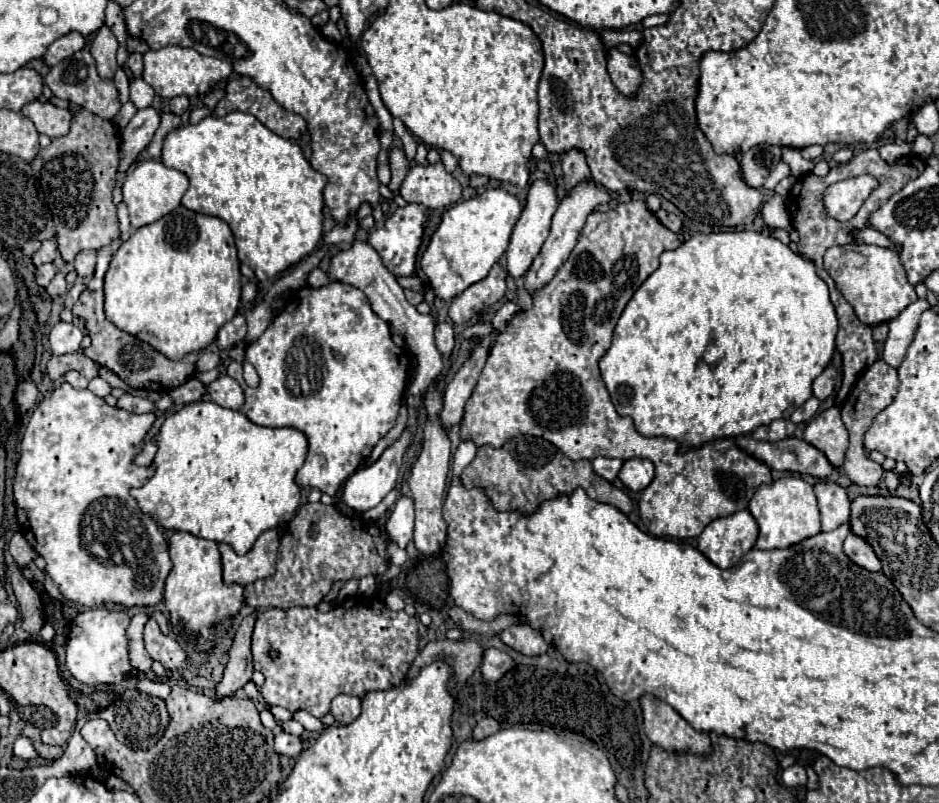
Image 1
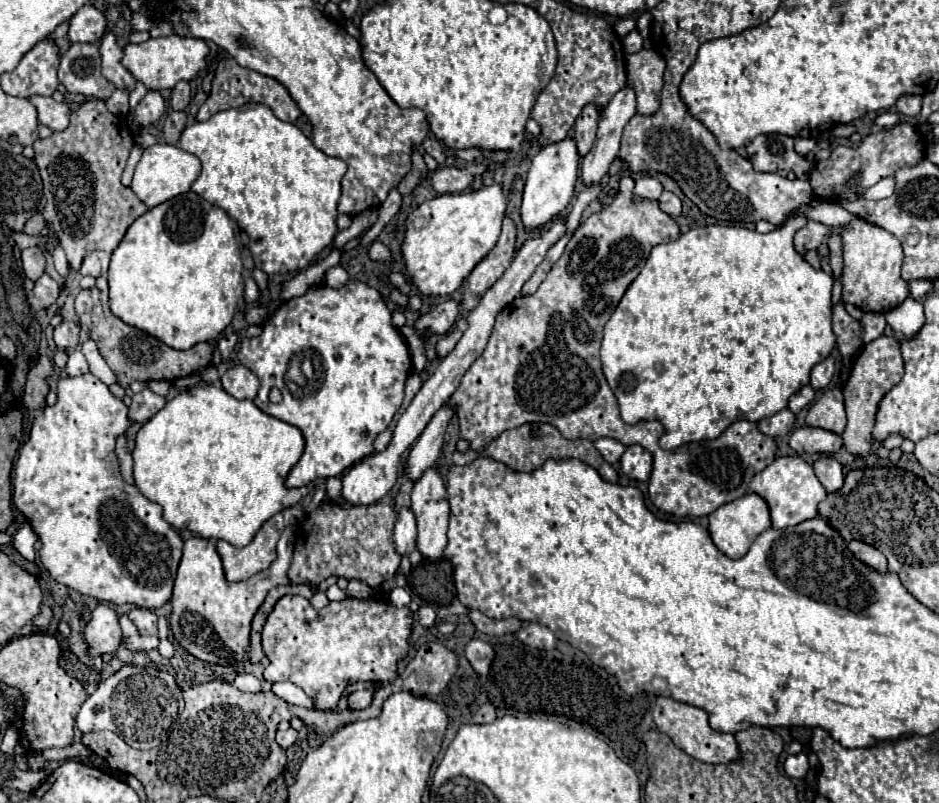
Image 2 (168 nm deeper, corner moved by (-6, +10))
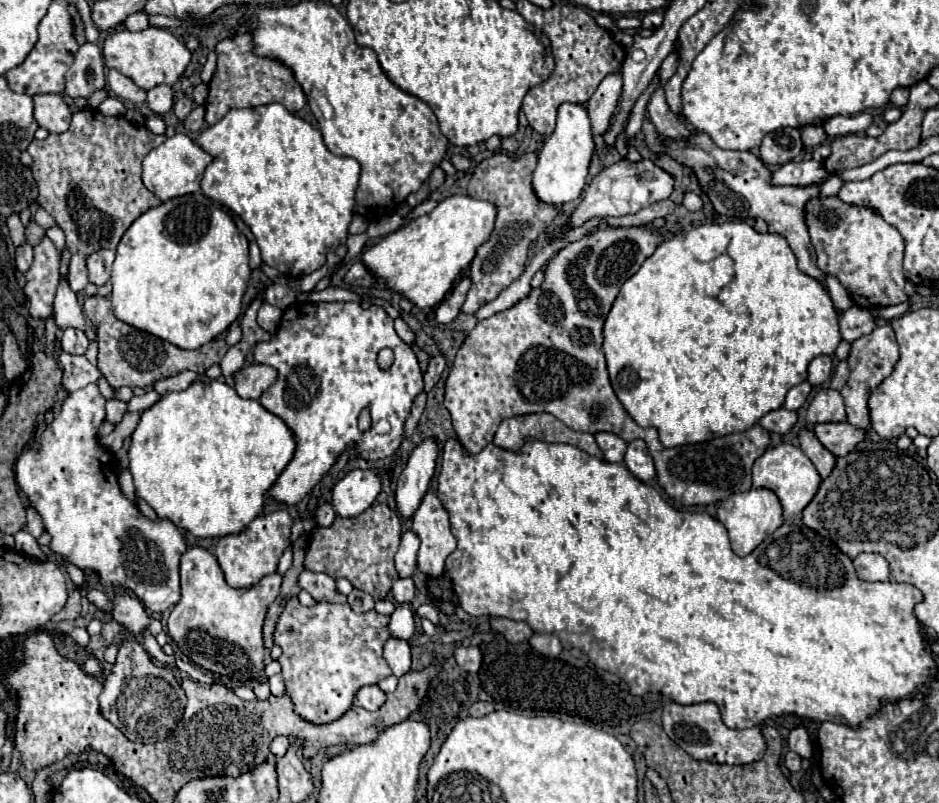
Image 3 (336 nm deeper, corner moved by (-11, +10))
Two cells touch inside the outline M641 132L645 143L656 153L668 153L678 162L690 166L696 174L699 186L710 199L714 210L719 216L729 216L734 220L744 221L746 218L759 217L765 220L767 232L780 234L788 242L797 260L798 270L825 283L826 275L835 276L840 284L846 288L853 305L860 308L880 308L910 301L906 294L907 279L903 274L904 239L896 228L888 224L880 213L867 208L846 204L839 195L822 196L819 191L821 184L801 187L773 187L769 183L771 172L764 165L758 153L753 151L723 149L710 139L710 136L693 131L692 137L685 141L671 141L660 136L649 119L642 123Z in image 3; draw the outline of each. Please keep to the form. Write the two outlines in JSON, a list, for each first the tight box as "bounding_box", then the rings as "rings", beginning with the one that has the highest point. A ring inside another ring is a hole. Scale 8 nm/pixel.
[{"bounding_box":[641,119,826,283],"rings":[[[649,119],[642,123],[641,132],[645,143],[656,153],[668,153],[678,162],[690,166],[696,174],[699,186],[710,199],[719,216],[729,216],[734,220],[744,221],[746,218],[759,217],[765,220],[767,232],[780,234],[788,242],[797,260],[798,270],[825,283],[826,274],[818,268],[817,255],[811,244],[807,226],[804,221],[806,202],[819,195],[821,184],[801,187],[773,187],[769,183],[771,172],[764,165],[758,153],[753,151],[723,149],[710,139],[710,136],[693,131],[692,137],[685,141],[671,141],[660,136]]]},{"bounding_box":[804,194,911,309],"rings":[[[821,194],[806,202],[804,213],[818,268],[838,278],[853,305],[871,309],[911,300],[905,291],[907,279],[903,274],[904,239],[880,213],[867,206],[846,204],[839,195]]]}]

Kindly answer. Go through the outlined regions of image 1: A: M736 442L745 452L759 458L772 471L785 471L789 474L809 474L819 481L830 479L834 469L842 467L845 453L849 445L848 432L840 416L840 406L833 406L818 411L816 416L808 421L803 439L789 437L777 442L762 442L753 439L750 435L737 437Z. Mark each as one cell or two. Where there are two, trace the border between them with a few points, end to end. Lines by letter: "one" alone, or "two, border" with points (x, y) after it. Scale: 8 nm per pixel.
A: two, border (803, 439), (814, 445), (834, 468)

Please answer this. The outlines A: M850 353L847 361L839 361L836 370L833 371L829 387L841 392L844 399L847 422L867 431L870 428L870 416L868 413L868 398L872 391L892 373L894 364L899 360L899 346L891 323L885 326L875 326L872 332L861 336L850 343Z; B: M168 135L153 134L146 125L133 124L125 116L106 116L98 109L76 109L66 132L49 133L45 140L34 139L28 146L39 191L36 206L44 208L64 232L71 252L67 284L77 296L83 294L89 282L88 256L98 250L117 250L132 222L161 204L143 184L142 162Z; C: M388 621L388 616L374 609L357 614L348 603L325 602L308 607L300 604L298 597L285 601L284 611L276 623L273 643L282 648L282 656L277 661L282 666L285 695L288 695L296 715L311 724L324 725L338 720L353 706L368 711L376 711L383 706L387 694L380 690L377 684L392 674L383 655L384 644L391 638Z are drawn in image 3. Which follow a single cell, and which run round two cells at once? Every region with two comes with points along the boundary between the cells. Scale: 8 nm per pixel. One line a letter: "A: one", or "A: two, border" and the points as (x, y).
A: two, border (847, 361), (849, 374), (845, 383), (838, 390)
B: one
C: two, border (376, 685), (364, 685), (353, 696), (353, 705)

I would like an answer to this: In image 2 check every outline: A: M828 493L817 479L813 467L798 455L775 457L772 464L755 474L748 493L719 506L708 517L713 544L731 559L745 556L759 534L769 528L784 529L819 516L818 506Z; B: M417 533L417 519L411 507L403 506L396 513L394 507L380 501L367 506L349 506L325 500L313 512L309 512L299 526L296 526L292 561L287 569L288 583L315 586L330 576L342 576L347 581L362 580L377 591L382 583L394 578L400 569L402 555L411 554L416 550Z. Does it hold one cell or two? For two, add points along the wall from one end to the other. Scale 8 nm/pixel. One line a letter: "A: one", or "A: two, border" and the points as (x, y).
A: two, border (748, 493), (757, 494), (765, 502), (772, 526)
B: two, border (397, 513), (393, 526), (393, 540), (396, 550), (401, 555)

